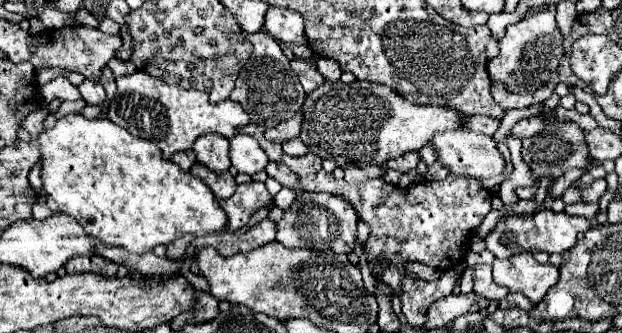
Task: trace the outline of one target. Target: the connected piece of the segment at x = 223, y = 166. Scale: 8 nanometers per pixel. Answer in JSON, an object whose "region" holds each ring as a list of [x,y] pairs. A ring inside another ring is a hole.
{"region":[[[216,134],[200,136],[200,140],[196,140],[192,150],[196,152],[200,164],[208,166],[218,174],[228,172],[230,158],[228,158],[228,140],[224,140],[224,136],[216,136]]]}

